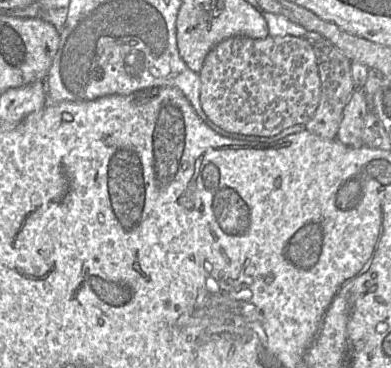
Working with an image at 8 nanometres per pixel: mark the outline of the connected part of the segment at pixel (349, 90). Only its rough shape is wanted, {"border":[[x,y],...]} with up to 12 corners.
{"border":[[314,41],[320,102],[304,130],[334,140],[356,89],[351,61]]}

